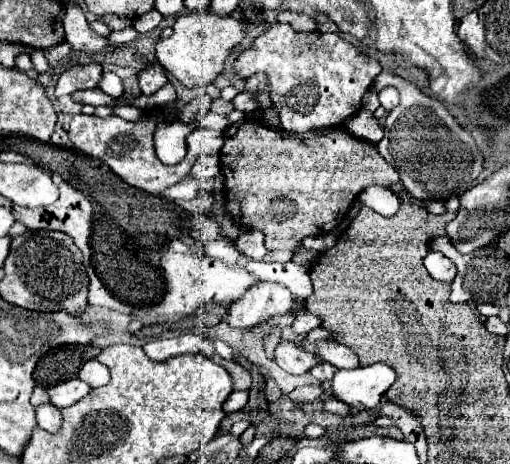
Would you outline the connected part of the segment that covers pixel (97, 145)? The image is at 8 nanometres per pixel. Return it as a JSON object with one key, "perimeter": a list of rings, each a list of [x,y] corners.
{"perimeter":[[[156,106],[150,108],[150,112],[142,112],[142,116],[136,122],[128,122],[122,120],[118,116],[106,116],[106,118],[96,118],[96,116],[84,116],[84,114],[76,114],[70,122],[68,128],[68,138],[72,140],[74,148],[84,152],[86,156],[98,158],[102,160],[116,176],[120,176],[126,184],[140,188],[148,194],[160,194],[164,188],[174,186],[176,182],[180,182],[196,164],[196,160],[200,156],[206,154],[206,148],[222,148],[224,144],[224,134],[222,132],[214,132],[208,128],[196,128],[186,136],[186,158],[174,166],[166,166],[156,158],[154,152],[154,130],[158,124],[162,122],[170,122],[170,112],[166,106]]]}

